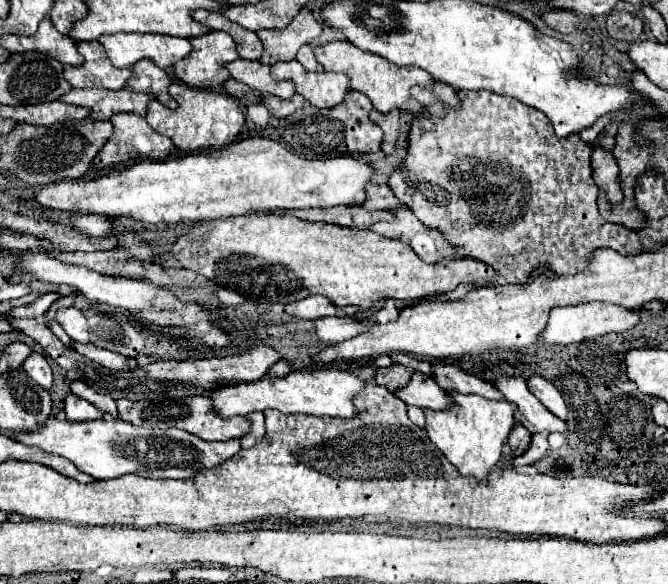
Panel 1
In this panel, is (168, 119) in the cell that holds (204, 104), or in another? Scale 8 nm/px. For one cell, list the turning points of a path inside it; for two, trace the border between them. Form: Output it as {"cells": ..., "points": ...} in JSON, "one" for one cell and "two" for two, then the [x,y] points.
{"cells":"one","points":[[186,110]]}

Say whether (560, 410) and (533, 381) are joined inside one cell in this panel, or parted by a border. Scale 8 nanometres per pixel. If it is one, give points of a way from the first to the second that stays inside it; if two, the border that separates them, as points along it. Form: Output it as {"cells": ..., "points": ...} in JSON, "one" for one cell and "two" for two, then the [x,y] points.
{"cells":"one","points":[[555,400]]}

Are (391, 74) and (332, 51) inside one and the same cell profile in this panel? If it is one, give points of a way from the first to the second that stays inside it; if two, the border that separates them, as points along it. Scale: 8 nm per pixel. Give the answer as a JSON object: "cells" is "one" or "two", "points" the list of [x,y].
{"cells":"one","points":[[369,71]]}

